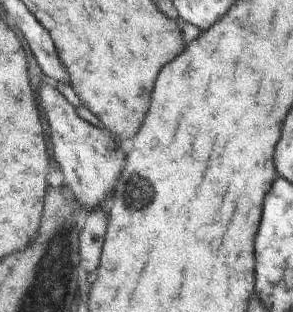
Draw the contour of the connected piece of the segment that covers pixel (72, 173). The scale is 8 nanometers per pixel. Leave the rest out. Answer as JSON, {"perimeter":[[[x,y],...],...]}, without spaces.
{"perimeter":[[[44,79],[44,85],[40,89],[40,105],[44,107],[44,115],[48,119],[52,155],[61,171],[62,186],[71,189],[73,197],[76,197],[76,201],[82,203],[85,209],[96,209],[104,203],[109,204],[117,179],[125,166],[126,154],[116,143],[115,136],[84,121],[54,86],[55,83]]]}

